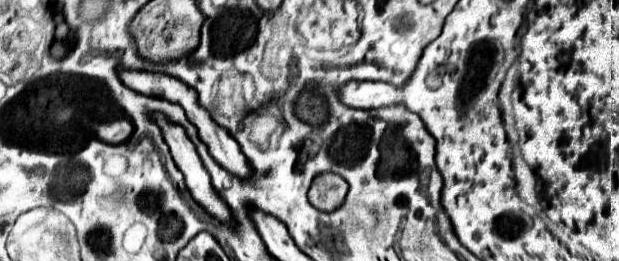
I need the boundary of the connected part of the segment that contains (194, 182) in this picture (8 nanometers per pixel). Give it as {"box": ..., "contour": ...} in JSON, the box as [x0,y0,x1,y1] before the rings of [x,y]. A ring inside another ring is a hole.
{"box":[161,125,233,225],"contour":[[[161,125],[161,129],[163,129],[167,145],[171,147],[171,155],[175,159],[179,171],[185,175],[185,183],[187,183],[187,189],[191,191],[193,199],[201,207],[205,207],[205,211],[211,213],[223,225],[233,223],[233,215],[229,213],[231,209],[225,207],[225,201],[217,195],[215,187],[211,185],[211,177],[205,171],[197,151],[195,151],[195,145],[189,141],[185,131],[177,125]]]}

